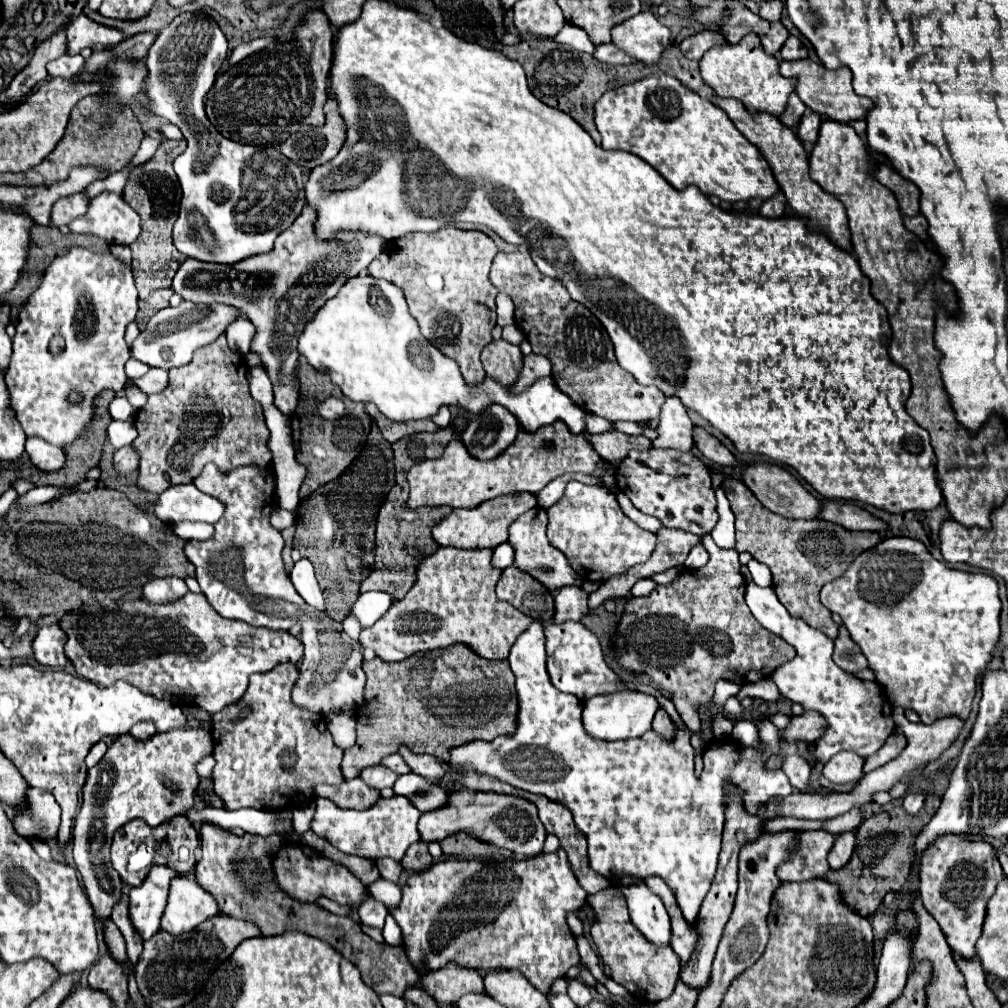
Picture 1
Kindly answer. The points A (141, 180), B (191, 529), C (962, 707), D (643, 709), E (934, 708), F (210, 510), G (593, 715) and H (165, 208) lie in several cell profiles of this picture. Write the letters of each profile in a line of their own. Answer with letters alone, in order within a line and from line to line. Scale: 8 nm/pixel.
A H
B
C E
D G
F

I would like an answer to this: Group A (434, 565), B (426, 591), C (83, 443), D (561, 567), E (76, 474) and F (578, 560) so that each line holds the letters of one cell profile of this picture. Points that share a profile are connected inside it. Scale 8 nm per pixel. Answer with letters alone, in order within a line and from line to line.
A B
C E
D
F

